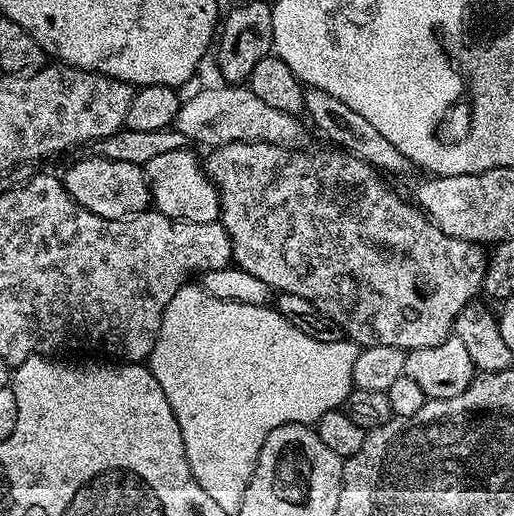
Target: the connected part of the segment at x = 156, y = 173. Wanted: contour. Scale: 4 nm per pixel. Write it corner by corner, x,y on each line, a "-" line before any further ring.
192,148
180,149
179,151
166,151
163,155
151,159
144,165
145,178
149,184
149,200
156,212
167,215
171,219
179,219
187,223
211,223
218,220
221,215
221,200
213,181
205,173
202,158
193,154

